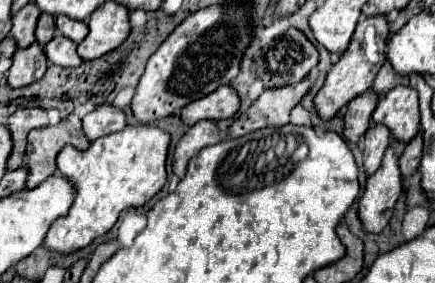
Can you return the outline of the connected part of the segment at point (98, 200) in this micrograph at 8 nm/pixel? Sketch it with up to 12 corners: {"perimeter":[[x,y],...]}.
{"perimeter":[[126,125],[58,171],[76,185],[44,239],[72,253],[166,183],[170,133]]}

